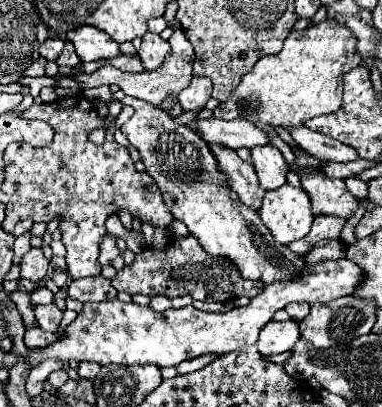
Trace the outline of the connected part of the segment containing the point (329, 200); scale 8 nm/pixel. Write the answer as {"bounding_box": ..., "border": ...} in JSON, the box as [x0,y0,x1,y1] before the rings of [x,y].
{"bounding_box":[301,172,359,220],"border":[[[321,172],[303,176],[301,188],[311,198],[313,216],[335,216],[347,220],[355,216],[359,208],[359,200],[347,190],[343,180],[327,178]]]}

